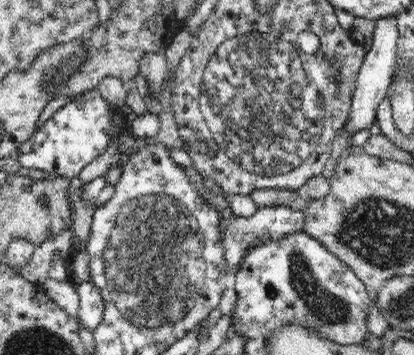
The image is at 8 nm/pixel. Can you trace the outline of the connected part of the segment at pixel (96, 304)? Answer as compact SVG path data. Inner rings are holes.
M82 281L76 287L79 294L79 320L82 326L93 331L102 322L104 299L92 281Z

